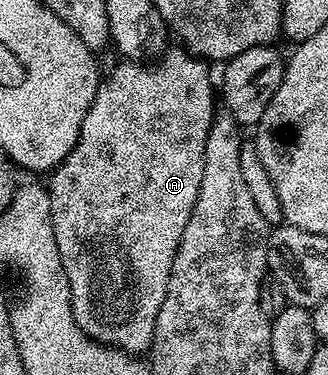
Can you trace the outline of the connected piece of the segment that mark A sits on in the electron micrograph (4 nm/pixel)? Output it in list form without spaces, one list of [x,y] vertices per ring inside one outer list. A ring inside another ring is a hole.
[[[182,46],[168,47],[162,56],[151,63],[119,62],[108,76],[106,73],[99,89],[95,91],[93,102],[81,122],[81,134],[73,150],[69,150],[67,157],[50,173],[53,238],[57,238],[57,250],[61,250],[61,262],[69,278],[73,318],[86,336],[106,344],[108,348],[120,348],[123,352],[143,354],[150,349],[153,342],[153,330],[157,326],[161,302],[165,302],[165,290],[169,286],[173,258],[177,254],[177,246],[181,246],[185,226],[189,226],[189,214],[193,214],[193,206],[201,190],[201,174],[205,170],[205,140],[209,138],[211,124],[217,115],[217,84],[216,81],[215,84],[211,81],[211,72],[207,68],[210,67],[204,61],[191,55]]]

